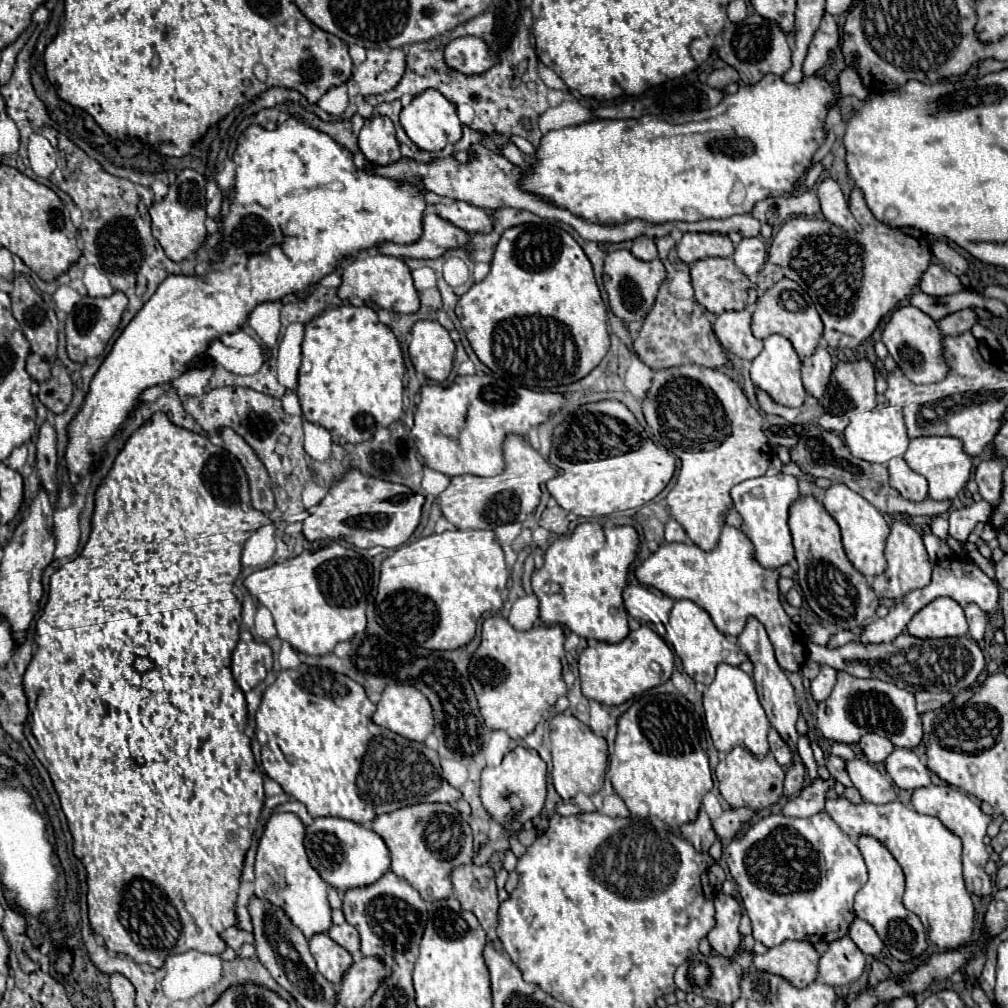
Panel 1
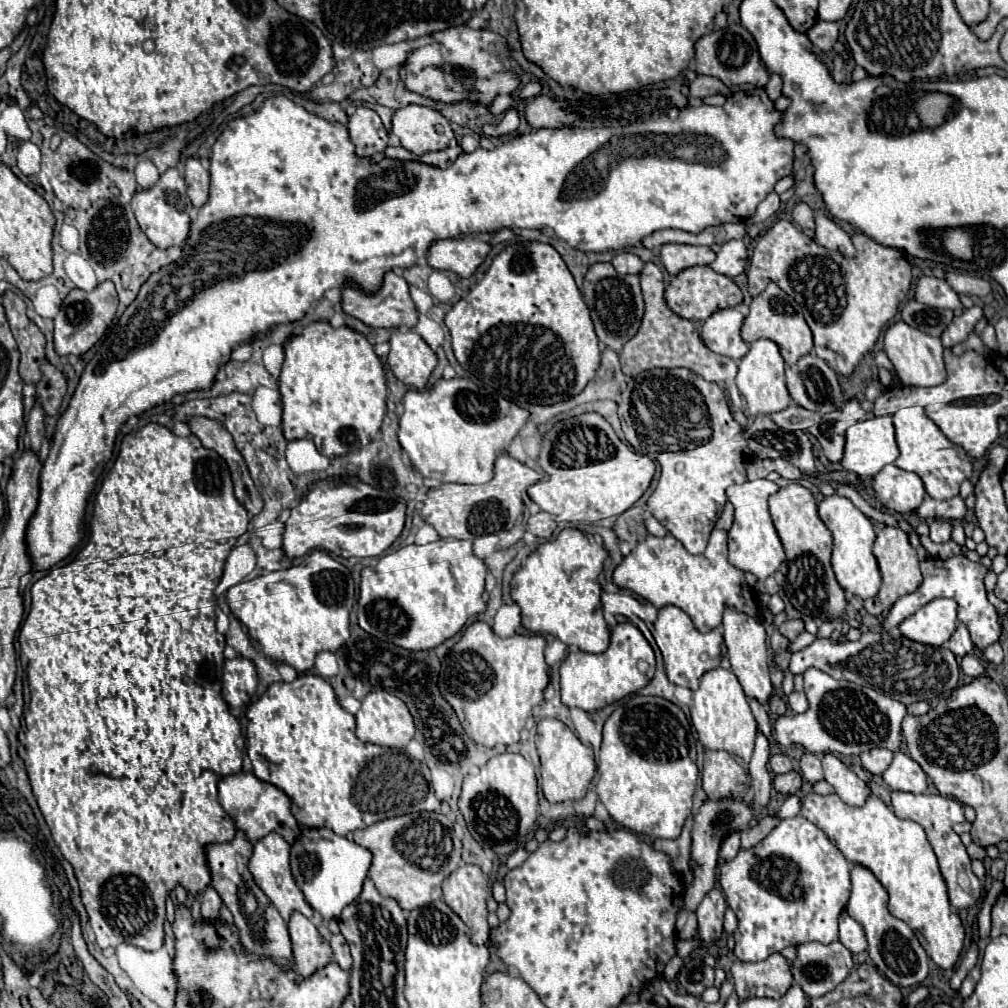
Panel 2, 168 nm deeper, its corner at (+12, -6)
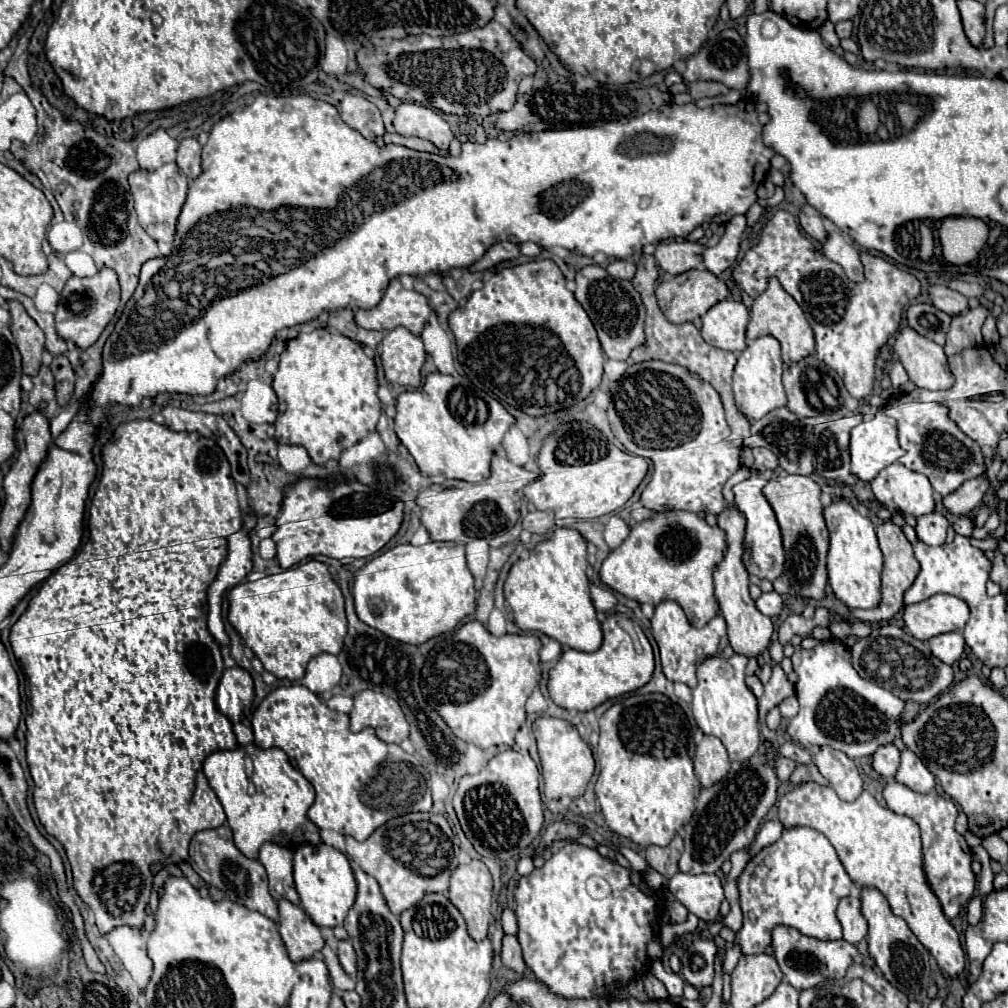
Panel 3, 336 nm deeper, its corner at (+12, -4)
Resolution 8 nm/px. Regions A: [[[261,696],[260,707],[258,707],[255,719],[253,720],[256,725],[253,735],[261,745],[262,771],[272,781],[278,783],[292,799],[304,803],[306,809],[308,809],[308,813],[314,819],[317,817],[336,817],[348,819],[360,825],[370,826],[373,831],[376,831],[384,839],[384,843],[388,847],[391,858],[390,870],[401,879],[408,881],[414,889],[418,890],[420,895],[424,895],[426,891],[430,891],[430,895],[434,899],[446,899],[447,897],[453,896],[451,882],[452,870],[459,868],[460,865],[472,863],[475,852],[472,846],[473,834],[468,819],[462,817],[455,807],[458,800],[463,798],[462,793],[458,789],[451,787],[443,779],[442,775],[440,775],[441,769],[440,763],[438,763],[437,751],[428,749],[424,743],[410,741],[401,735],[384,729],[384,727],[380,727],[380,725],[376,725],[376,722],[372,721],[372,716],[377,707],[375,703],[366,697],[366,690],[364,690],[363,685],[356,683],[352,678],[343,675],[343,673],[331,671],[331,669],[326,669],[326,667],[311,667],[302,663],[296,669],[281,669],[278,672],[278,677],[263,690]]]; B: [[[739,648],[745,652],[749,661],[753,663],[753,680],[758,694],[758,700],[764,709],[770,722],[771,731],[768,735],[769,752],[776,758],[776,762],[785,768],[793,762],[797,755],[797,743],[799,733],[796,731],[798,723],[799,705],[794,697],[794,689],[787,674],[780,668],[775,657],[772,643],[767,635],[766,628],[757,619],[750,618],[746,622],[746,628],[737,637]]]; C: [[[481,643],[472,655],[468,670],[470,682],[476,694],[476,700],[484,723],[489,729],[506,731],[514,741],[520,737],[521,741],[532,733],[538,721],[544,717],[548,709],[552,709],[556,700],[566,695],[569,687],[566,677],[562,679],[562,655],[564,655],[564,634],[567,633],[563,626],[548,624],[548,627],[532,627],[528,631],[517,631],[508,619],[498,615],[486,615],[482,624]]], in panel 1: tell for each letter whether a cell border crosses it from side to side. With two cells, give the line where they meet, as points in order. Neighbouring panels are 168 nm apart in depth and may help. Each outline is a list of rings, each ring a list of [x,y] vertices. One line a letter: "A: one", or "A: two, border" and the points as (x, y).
A: two, border (454, 805), (448, 802), (437, 801), (408, 804), (390, 812), (379, 814), (370, 825)
B: two, border (771, 728), (785, 742), (793, 755)
C: one

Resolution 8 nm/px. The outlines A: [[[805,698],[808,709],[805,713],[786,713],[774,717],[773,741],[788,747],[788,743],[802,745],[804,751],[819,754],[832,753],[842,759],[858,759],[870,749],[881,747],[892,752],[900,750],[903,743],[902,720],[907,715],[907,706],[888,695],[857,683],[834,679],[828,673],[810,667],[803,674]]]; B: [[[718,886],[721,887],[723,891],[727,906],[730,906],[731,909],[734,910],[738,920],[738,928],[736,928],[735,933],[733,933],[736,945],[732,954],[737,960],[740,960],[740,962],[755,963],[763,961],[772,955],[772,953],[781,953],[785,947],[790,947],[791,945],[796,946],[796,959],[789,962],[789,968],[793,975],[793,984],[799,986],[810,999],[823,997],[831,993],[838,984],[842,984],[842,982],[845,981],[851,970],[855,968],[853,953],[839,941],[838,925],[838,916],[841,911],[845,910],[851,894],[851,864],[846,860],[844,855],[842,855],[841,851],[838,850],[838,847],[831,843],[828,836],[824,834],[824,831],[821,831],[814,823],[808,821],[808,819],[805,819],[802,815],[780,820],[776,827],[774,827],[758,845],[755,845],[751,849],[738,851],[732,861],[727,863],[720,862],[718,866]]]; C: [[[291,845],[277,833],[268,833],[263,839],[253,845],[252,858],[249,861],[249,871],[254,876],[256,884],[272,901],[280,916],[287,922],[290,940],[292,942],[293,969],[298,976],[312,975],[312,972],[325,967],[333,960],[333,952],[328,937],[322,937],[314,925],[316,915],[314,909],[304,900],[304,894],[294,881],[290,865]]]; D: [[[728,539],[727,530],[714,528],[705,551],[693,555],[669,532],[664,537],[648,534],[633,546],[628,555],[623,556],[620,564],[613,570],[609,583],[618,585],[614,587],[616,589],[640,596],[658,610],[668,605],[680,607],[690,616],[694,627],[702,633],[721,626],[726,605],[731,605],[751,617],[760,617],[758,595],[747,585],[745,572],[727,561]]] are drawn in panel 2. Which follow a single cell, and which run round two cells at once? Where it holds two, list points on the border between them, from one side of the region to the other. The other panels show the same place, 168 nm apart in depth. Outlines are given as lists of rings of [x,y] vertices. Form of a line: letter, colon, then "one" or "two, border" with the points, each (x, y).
A: one
B: two, border (838, 940), (827, 944), (809, 941), (802, 942), (796, 946)
C: two, border (313, 919), (301, 912), (295, 911), (287, 921)
D: one

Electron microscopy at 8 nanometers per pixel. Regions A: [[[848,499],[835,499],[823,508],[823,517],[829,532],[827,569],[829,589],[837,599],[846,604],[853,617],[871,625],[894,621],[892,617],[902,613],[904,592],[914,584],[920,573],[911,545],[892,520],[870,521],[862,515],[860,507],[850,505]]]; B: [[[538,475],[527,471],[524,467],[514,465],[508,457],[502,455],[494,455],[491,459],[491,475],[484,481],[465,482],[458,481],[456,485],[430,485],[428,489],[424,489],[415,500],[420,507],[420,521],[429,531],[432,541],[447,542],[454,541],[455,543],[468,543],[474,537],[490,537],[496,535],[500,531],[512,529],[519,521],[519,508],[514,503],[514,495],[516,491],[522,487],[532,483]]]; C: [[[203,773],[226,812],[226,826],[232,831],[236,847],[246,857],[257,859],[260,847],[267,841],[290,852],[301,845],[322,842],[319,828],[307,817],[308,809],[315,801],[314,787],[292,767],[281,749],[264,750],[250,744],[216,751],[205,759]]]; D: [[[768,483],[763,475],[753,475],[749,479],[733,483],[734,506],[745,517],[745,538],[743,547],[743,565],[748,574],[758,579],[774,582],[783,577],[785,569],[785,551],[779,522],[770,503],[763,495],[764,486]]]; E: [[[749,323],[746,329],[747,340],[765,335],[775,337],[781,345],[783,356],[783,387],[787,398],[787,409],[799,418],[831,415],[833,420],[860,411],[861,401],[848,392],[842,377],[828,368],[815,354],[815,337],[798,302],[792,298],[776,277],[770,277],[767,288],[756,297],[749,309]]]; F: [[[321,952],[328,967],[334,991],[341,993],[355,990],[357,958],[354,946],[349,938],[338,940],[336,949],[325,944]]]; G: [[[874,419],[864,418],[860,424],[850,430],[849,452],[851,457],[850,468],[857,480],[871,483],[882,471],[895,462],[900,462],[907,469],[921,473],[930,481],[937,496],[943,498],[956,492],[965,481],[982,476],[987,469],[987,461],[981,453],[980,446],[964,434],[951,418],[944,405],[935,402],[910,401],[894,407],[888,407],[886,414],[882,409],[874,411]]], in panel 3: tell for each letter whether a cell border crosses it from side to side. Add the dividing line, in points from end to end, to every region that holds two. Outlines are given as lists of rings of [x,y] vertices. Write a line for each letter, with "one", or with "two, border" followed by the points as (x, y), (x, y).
A: two, border (876, 523), (875, 535), (883, 558), (880, 599), (874, 607), (856, 607), (850, 610)
B: one
C: one
D: one
E: two, border (814, 354), (808, 354), (795, 362), (784, 365)
F: two, border (336, 949), (336, 955), (341, 968), (354, 978)
G: two, border (885, 414), (896, 422), (898, 444), (904, 451), (898, 459), (899, 461)

